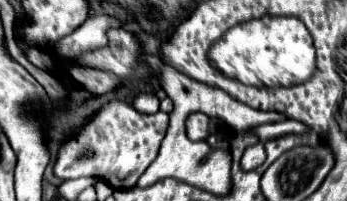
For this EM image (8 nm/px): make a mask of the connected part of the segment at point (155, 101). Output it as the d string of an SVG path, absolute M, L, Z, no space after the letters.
M137 94L135 100L133 100L133 106L139 110L139 112L145 112L145 114L153 114L159 110L159 98L155 94Z

